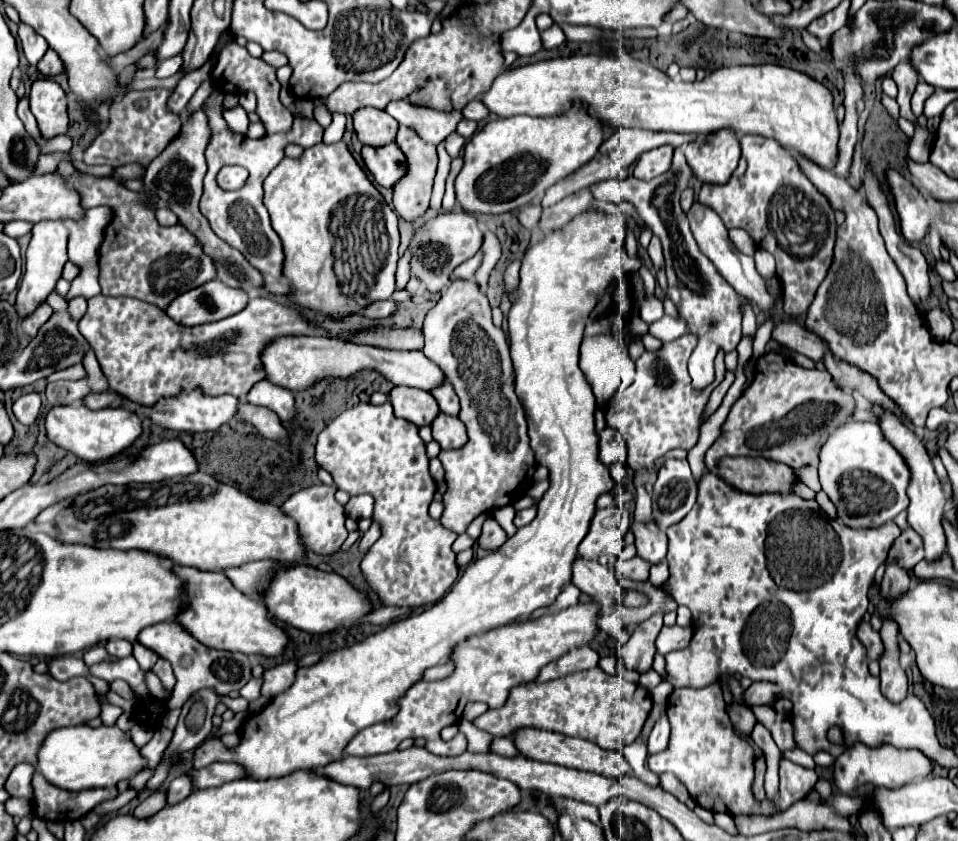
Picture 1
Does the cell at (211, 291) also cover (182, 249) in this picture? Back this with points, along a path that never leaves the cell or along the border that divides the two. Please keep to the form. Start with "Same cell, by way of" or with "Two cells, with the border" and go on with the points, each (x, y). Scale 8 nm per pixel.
Two cells, with the border (166, 311), (168, 306), (180, 294), (216, 279)

